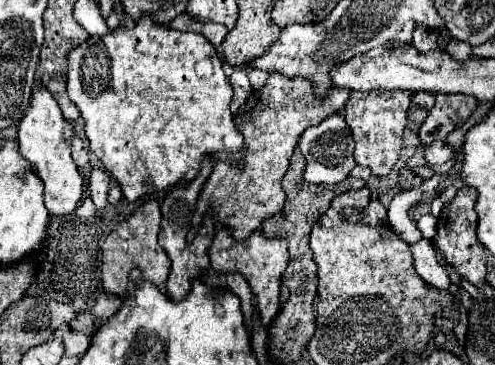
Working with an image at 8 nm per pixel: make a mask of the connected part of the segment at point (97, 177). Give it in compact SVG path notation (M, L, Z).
M95 170L91 172L91 178L89 178L89 194L97 206L97 210L103 210L107 206L107 194L109 194L109 176L107 172L103 170Z

